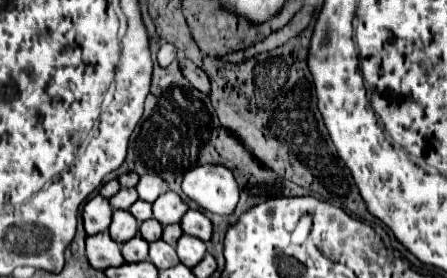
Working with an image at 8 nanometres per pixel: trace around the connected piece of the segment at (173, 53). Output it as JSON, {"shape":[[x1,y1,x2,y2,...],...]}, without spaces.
{"shape":[[164,44,160,46,160,52,158,52,158,64,160,66,168,66,170,62,174,62,178,56,178,48,174,44]]}

